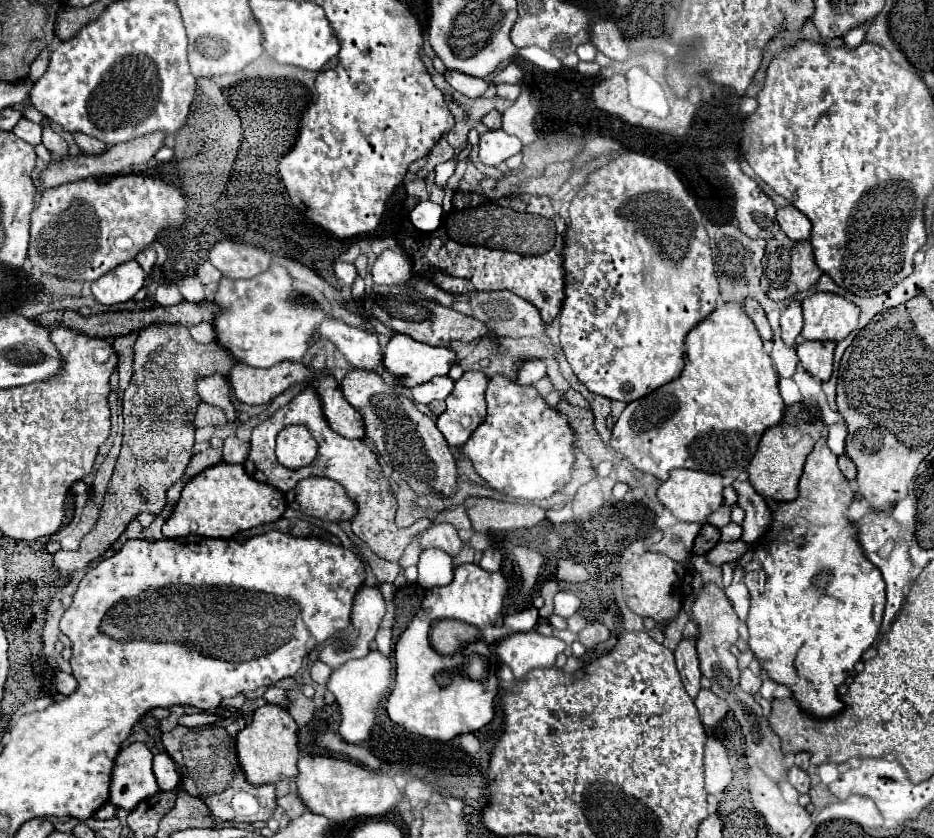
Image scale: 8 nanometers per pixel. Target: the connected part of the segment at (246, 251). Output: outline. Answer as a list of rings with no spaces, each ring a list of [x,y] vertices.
[[[222,240],[210,250],[210,262],[228,278],[254,278],[270,264],[270,254],[262,248]]]

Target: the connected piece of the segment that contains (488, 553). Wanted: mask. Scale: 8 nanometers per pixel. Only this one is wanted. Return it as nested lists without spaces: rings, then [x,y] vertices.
[[[488,548],[482,554],[480,568],[484,568],[486,572],[496,572],[496,570],[500,570],[500,562],[502,562],[502,554],[496,548]]]

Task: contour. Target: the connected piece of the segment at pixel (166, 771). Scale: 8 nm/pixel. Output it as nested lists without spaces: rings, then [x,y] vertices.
[[[156,754],[154,756],[154,764],[152,764],[152,770],[154,770],[154,776],[156,776],[156,782],[160,786],[162,792],[172,792],[178,782],[180,782],[180,774],[176,770],[176,764],[174,760],[168,756],[168,754]]]

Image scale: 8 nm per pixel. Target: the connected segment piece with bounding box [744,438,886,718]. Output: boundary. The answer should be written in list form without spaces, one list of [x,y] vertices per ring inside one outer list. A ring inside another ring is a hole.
[[[820,438],[808,460],[806,460],[806,466],[804,466],[804,474],[800,478],[800,494],[794,502],[784,502],[784,504],[776,504],[776,510],[772,512],[774,516],[774,522],[772,522],[772,528],[764,534],[762,538],[762,546],[758,546],[754,550],[754,558],[750,564],[744,566],[744,582],[750,590],[750,614],[748,614],[748,620],[746,620],[746,626],[748,626],[748,632],[750,632],[750,650],[756,654],[760,666],[766,670],[768,678],[778,682],[778,684],[784,684],[792,690],[792,696],[796,700],[796,704],[802,708],[802,712],[806,712],[808,716],[812,718],[834,718],[836,714],[840,714],[844,710],[844,704],[840,702],[840,696],[838,696],[838,686],[842,686],[848,678],[848,674],[854,670],[856,662],[862,658],[862,654],[872,646],[872,642],[876,640],[878,636],[878,630],[880,630],[880,622],[882,622],[882,614],[884,614],[884,604],[886,604],[886,592],[884,592],[884,582],[882,582],[882,576],[880,576],[880,570],[876,566],[872,566],[866,556],[862,556],[862,548],[858,546],[856,542],[856,530],[852,526],[850,520],[844,518],[844,512],[846,508],[850,506],[850,502],[854,500],[854,492],[850,488],[850,484],[846,482],[844,474],[840,472],[838,468],[838,462],[836,462],[836,454],[826,446],[826,440]]]

